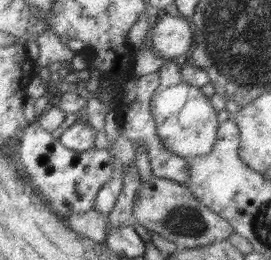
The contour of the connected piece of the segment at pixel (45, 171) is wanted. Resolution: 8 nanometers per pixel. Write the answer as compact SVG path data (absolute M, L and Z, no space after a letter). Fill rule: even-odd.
M34 121L20 134L20 171L40 193L50 199L50 205L58 215L81 214L92 210L95 197L102 186L117 174L115 165L120 165L108 149L92 148L84 151L73 150L60 144L59 139Z

